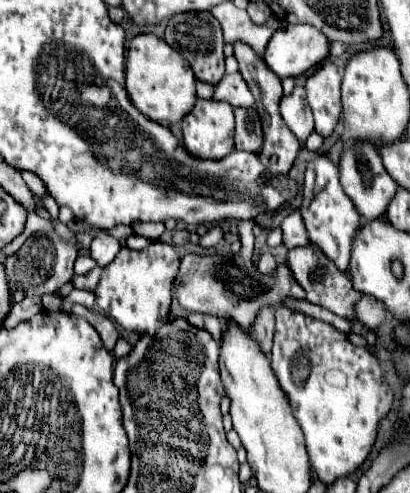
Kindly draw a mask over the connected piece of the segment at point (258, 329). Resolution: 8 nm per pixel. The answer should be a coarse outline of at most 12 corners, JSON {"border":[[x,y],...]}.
{"border":[[260,310],[252,332],[270,352],[274,336],[274,310]]}

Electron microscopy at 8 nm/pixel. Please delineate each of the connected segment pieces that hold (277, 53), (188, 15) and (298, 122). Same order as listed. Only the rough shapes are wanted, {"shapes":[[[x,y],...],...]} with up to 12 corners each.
{"shapes":[[[282,24],[266,46],[280,78],[300,76],[328,56],[328,38]],[[210,12],[170,18],[164,40],[196,80],[224,76],[224,40]],[[306,90],[282,96],[280,114],[304,144],[314,130]]]}

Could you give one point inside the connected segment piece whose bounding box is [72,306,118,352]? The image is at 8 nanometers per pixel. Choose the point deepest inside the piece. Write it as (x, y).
(102, 325)

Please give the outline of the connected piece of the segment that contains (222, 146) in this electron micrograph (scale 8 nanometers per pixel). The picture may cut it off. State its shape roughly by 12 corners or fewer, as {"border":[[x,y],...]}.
{"border":[[196,100],[182,120],[186,150],[220,160],[234,148],[228,102]]}

